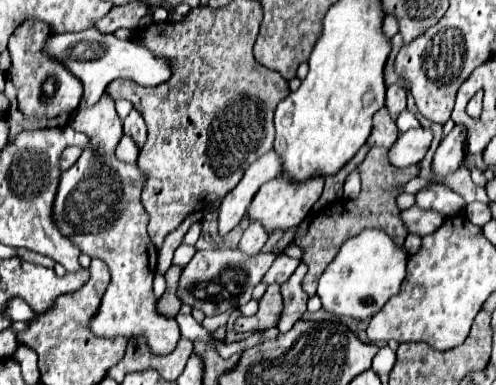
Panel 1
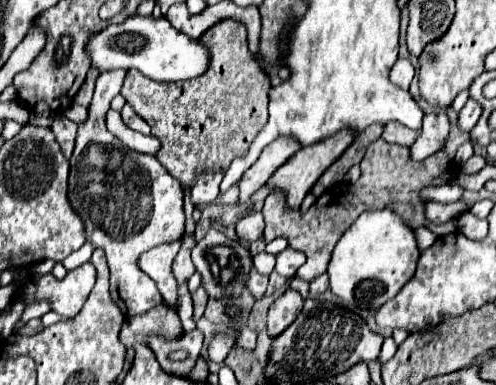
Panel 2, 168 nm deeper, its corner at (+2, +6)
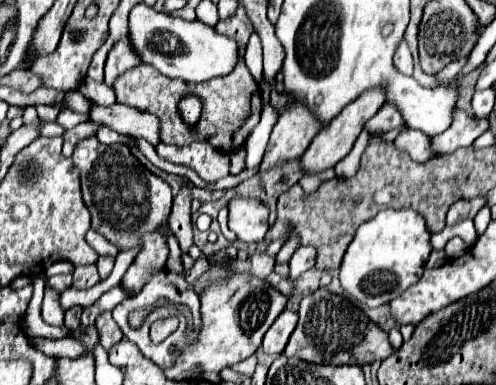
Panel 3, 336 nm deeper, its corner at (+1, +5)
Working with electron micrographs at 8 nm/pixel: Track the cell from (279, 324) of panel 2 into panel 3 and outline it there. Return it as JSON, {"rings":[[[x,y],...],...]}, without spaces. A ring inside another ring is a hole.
{"rings":[[[285,309],[277,321],[271,325],[271,329],[265,333],[263,337],[263,351],[269,353],[269,355],[281,355],[287,341],[289,341],[289,335],[293,333],[297,325],[297,313]]]}

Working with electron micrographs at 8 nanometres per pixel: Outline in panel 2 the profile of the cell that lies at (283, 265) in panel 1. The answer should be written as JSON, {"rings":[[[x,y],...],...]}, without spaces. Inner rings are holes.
{"rings":[[[286,248],[282,252],[276,254],[276,272],[286,276],[286,278],[292,278],[296,274],[296,270],[306,262],[306,256],[294,248]]]}

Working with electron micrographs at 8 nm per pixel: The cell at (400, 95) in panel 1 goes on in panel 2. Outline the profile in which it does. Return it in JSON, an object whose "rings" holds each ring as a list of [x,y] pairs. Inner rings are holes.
{"rings":[[[400,58],[400,60],[394,64],[392,72],[390,72],[390,82],[392,82],[394,86],[398,86],[398,88],[406,88],[406,90],[408,90],[410,82],[412,82],[412,76],[414,76],[414,66],[412,66],[408,60]]]}

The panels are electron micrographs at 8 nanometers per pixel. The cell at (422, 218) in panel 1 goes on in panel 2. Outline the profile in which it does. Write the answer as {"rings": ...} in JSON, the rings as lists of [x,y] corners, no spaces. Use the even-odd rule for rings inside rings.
{"rings":[[[426,202],[424,204],[424,212],[426,212],[426,220],[434,222],[434,224],[444,224],[450,218],[454,218],[458,212],[468,210],[468,206],[464,202],[454,202],[454,204],[440,204],[440,202]]]}

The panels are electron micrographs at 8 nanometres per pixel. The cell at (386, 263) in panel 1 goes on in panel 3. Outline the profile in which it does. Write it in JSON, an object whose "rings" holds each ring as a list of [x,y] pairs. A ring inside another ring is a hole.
{"rings":[[[383,209],[357,229],[357,235],[351,241],[339,269],[341,285],[369,307],[381,307],[393,301],[421,279],[431,253],[429,237],[431,233],[423,217],[413,209]]]}

